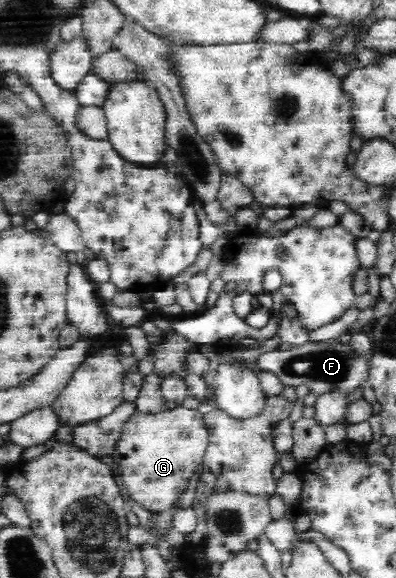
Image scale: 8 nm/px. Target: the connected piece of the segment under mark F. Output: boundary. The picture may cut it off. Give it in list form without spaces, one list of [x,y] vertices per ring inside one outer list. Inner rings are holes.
[[[327,339],[327,341],[307,341],[303,345],[289,347],[289,349],[275,349],[270,353],[263,353],[259,357],[257,368],[269,371],[285,385],[299,387],[307,385],[309,391],[316,396],[340,392],[347,395],[355,389],[364,386],[370,379],[369,359],[367,354],[355,351],[350,343],[343,343],[341,339]]]

